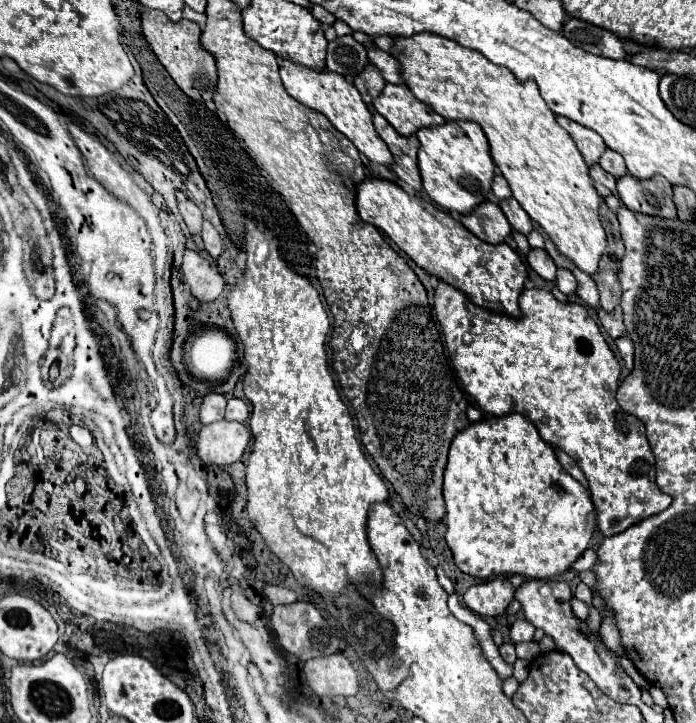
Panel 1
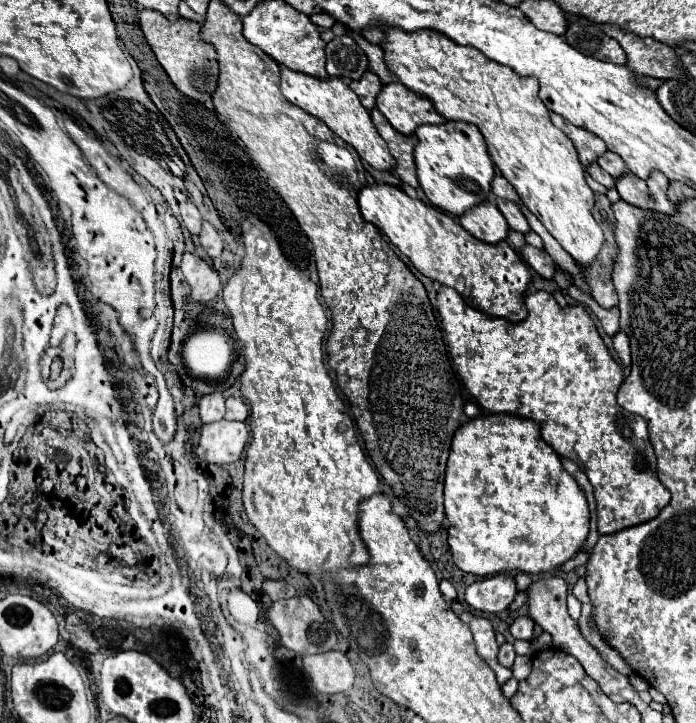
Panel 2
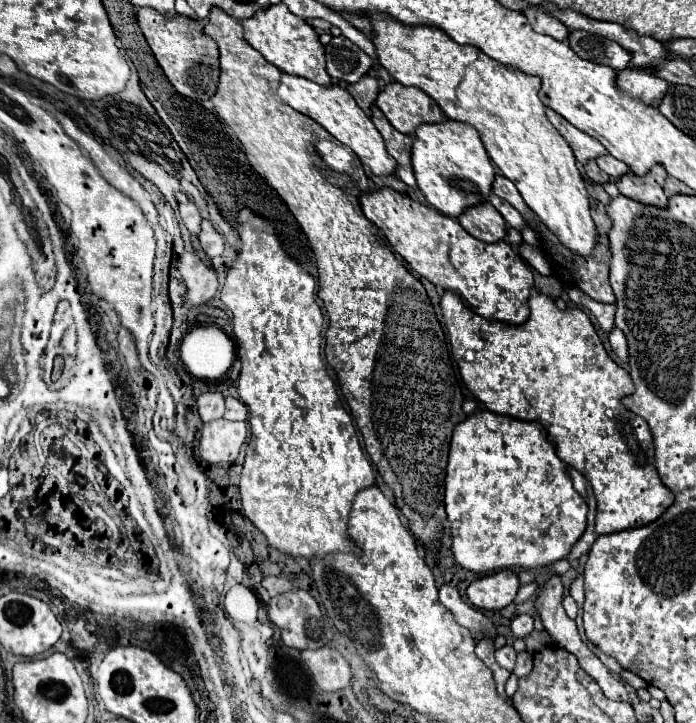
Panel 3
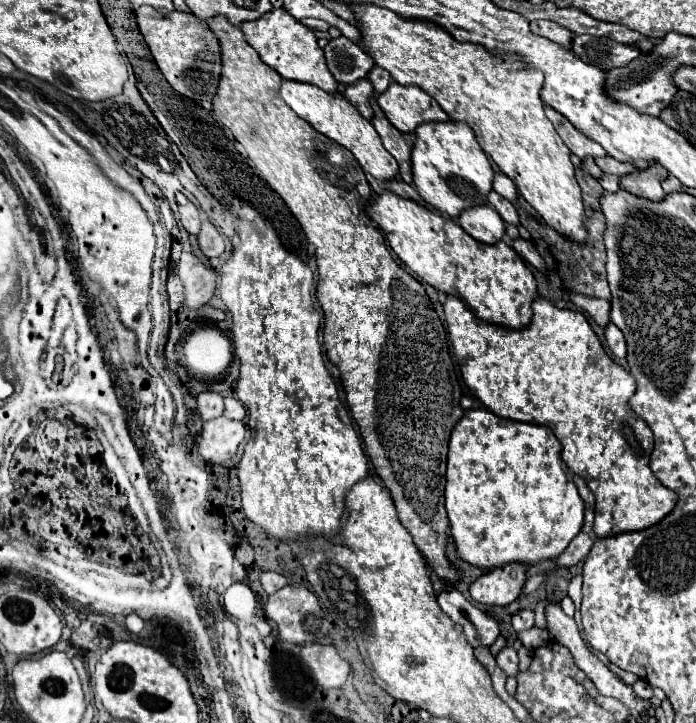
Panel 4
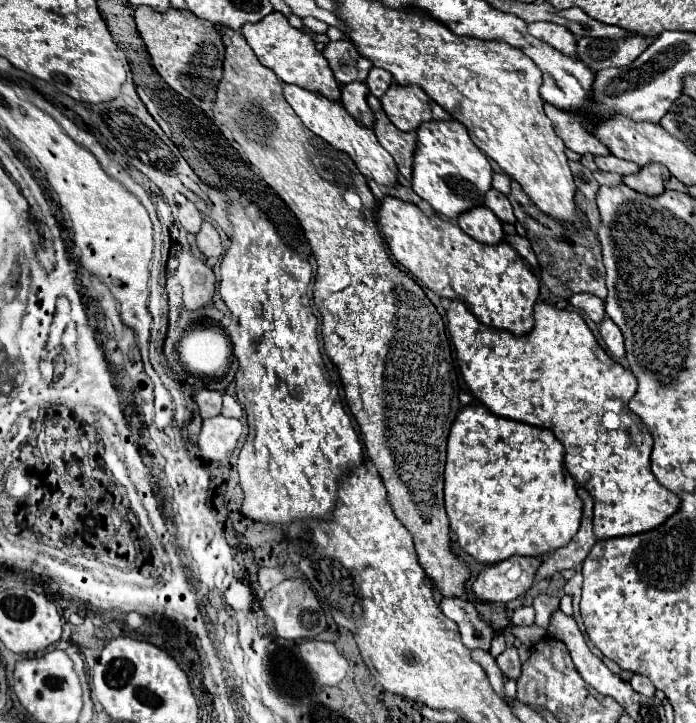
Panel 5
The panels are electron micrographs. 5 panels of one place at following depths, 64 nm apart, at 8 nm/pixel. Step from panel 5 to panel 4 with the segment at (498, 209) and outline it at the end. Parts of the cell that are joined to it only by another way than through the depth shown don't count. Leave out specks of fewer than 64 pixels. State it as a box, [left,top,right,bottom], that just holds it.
[488,190,520,226]

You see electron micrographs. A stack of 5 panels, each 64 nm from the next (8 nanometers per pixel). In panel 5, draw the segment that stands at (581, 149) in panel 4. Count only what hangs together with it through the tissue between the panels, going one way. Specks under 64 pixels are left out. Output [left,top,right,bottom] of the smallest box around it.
[544,104,608,156]

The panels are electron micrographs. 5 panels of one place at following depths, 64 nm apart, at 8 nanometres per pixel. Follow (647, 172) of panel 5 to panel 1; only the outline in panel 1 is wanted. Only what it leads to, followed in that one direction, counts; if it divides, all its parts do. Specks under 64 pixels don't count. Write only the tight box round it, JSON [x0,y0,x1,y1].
[618,174,678,220]

